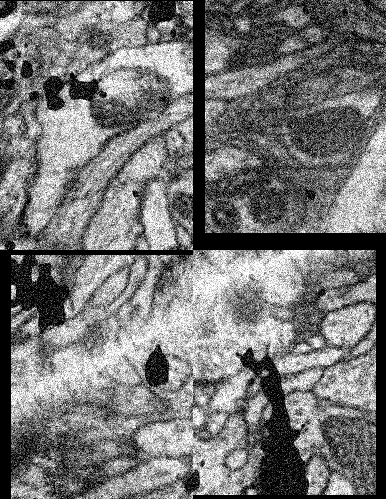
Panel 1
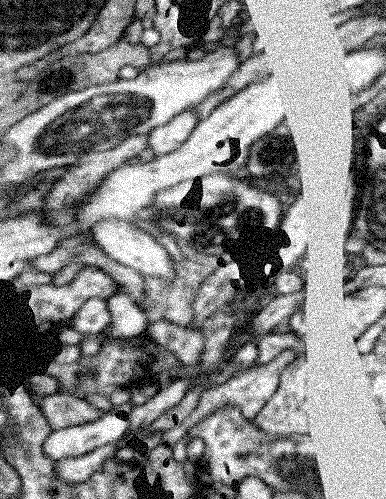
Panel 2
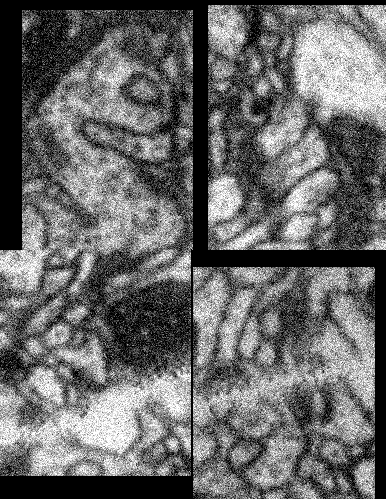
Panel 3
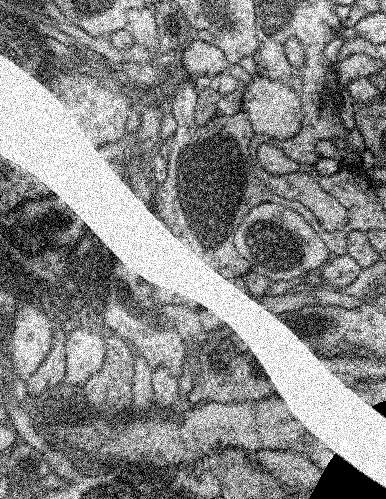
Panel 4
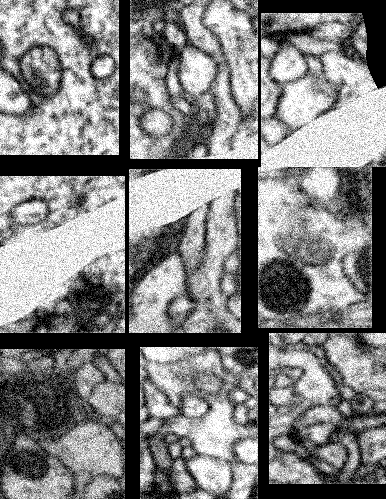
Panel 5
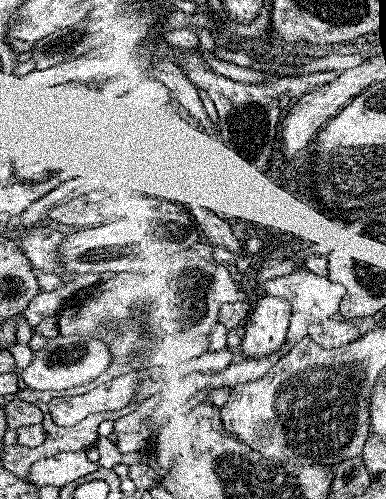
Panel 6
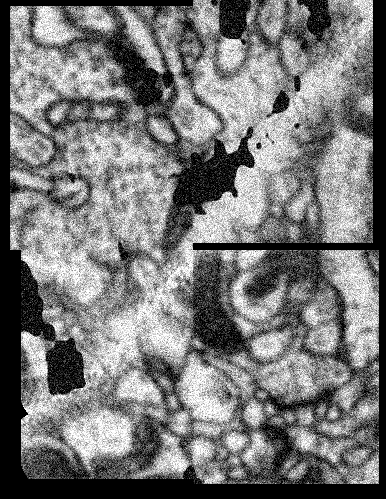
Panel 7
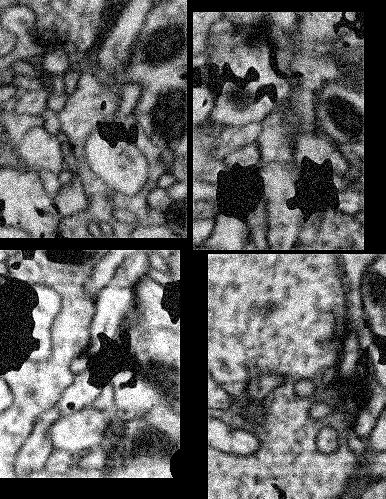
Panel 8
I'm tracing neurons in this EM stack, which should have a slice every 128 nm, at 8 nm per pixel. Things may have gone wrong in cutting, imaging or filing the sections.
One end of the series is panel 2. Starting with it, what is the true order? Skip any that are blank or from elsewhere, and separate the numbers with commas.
2, 1, 6, 4, 3, 7, 8, 5

